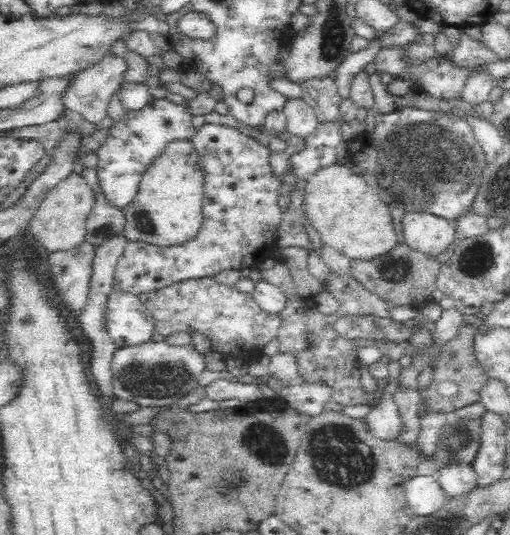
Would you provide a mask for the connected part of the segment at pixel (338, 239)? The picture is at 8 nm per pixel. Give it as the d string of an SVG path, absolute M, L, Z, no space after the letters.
M341 164L324 167L307 179L303 196L306 219L319 233L322 243L334 247L351 261L375 259L388 254L400 243L387 204L379 199L361 174L353 174Z

